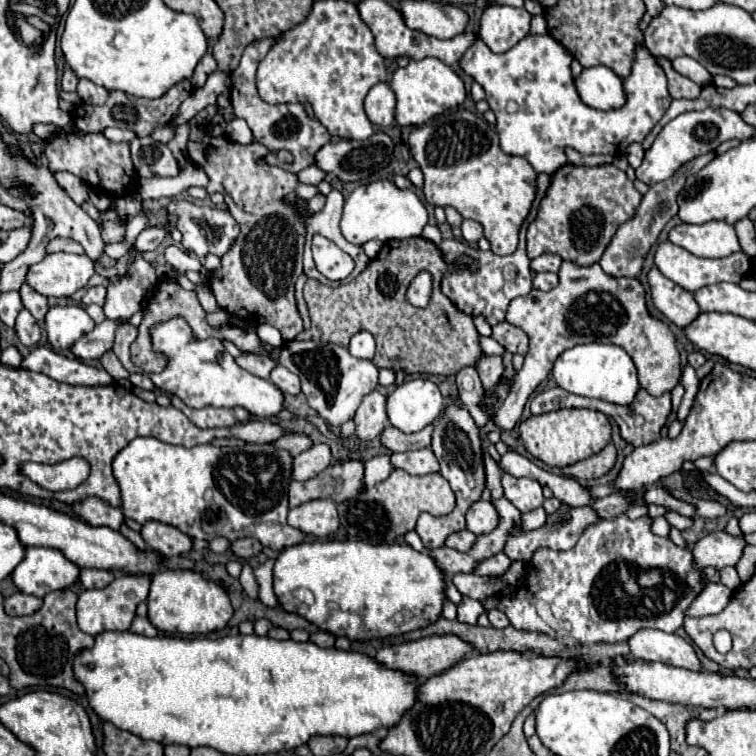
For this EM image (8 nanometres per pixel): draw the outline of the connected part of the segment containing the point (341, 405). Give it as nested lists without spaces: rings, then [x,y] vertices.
[[[303,341],[303,349],[281,351],[279,363],[301,379],[307,403],[329,423],[343,425],[353,419],[361,399],[379,385],[379,367],[369,359],[355,359],[345,347],[323,341]]]

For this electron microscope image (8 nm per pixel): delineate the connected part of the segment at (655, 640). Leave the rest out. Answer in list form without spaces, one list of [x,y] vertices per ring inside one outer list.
[[[643,629],[629,639],[629,647],[633,657],[639,661],[665,663],[665,665],[683,667],[695,673],[701,671],[701,661],[693,645],[675,633]]]

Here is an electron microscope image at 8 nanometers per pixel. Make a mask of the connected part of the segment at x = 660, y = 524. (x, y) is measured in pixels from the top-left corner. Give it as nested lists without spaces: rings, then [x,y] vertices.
[[[657,517],[657,519],[653,519],[653,525],[651,525],[651,533],[653,533],[653,535],[669,537],[669,529],[671,529],[671,525],[665,521],[665,517]]]

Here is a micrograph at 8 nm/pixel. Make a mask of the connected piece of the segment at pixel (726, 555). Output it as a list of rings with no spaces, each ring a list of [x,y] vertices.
[[[715,531],[709,533],[707,537],[699,539],[693,545],[693,555],[695,563],[699,567],[715,567],[723,569],[727,565],[737,565],[747,541],[743,535],[731,535],[727,531]]]

